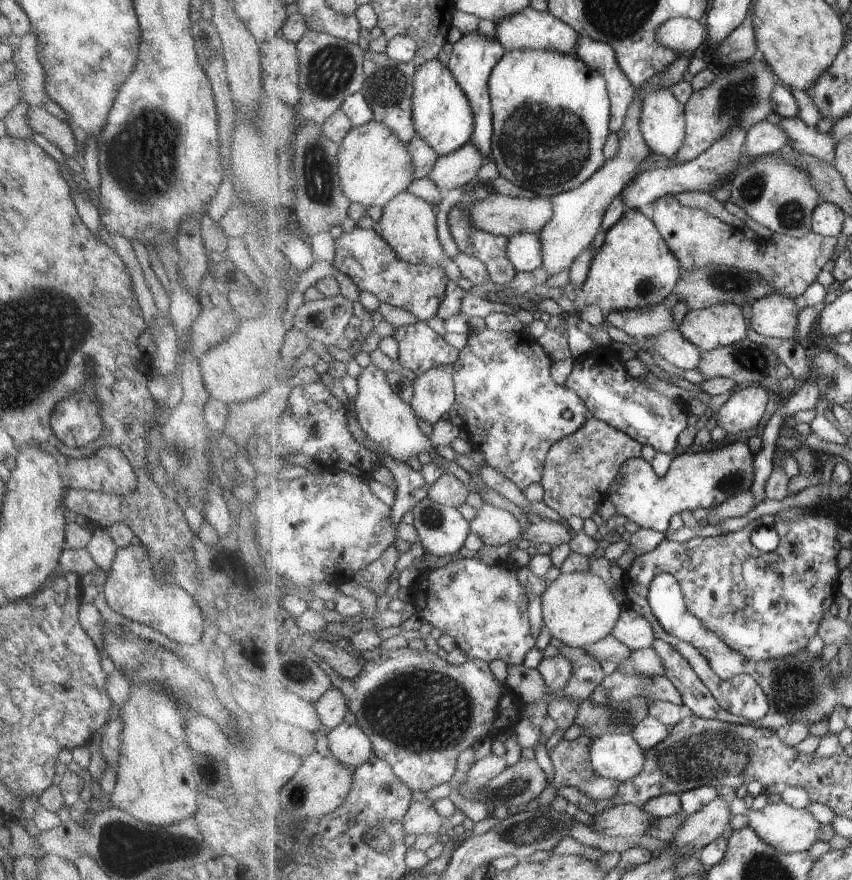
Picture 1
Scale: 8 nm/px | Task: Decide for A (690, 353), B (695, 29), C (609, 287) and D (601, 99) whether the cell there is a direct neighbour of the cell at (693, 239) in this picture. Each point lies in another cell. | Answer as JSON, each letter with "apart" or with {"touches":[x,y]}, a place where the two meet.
{"A":"apart","B":"apart","C":{"touches":[666,241]},"D":"apart"}

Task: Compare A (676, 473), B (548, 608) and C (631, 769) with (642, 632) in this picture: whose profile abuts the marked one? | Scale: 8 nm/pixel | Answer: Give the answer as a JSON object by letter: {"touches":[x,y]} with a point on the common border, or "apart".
{"A":"apart","B":{"touches":[617,620]},"C":"apart"}

